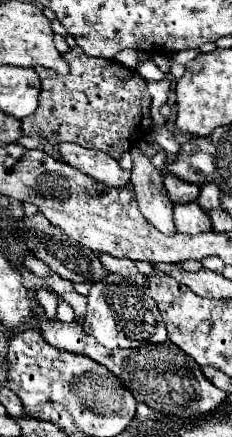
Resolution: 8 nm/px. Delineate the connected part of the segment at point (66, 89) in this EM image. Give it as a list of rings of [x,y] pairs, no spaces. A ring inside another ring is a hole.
[[[79,46],[65,52],[63,58],[69,64],[67,76],[59,76],[41,66],[35,68],[41,80],[39,108],[35,114],[21,120],[23,136],[19,138],[19,144],[25,148],[39,148],[39,138],[41,148],[43,140],[47,146],[75,142],[85,148],[103,150],[119,160],[123,152],[149,134],[153,124],[149,116],[151,98],[145,92],[145,80],[135,70],[129,70],[115,60],[87,56]]]

